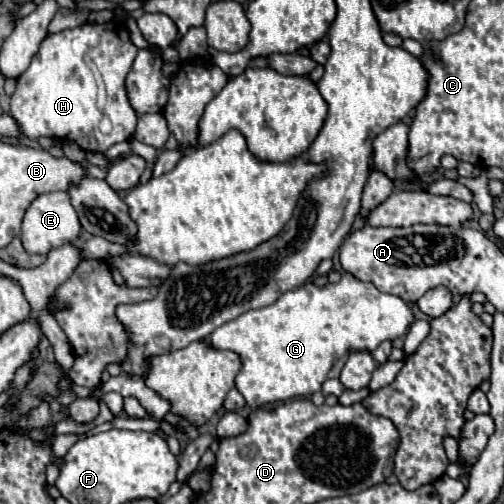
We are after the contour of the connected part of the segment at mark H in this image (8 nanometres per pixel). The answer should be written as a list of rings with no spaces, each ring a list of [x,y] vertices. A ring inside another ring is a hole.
[[[116,20],[106,22],[106,28],[84,24],[48,34],[28,70],[16,80],[16,92],[10,98],[10,116],[30,140],[50,136],[72,140],[82,150],[106,152],[110,146],[132,138],[136,130],[138,116],[124,88],[136,52],[138,48],[130,40],[126,24]],[[104,118],[108,120],[106,126]]]

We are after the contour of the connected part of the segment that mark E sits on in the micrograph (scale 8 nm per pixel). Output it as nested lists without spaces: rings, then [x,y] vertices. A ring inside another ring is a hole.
[[[68,192],[40,194],[30,204],[22,220],[22,244],[30,254],[48,254],[52,248],[74,242],[78,234],[80,234],[80,222],[78,222],[78,214],[74,212],[74,206],[70,204]]]

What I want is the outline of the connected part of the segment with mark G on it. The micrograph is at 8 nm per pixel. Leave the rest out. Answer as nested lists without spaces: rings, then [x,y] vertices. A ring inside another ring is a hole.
[[[342,274],[338,284],[326,284],[324,288],[318,288],[312,282],[306,282],[300,288],[284,292],[270,306],[240,314],[236,320],[216,328],[208,336],[208,344],[216,350],[232,350],[240,356],[242,368],[236,376],[236,388],[244,396],[248,408],[256,410],[268,402],[312,396],[322,388],[324,380],[340,376],[350,352],[374,352],[380,342],[404,336],[412,322],[412,310],[402,298],[380,292],[372,282],[362,282],[352,274]]]

